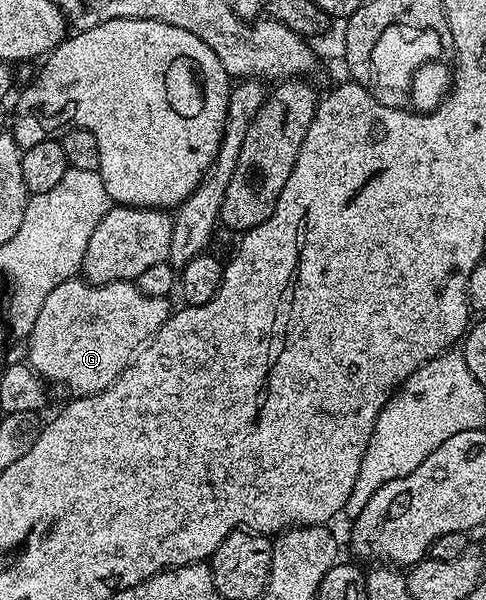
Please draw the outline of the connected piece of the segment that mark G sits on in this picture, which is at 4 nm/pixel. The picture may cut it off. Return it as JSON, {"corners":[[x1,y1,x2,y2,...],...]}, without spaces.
{"corners":[[81,277,63,281,47,295,47,301,35,317,35,329,31,329,27,346,27,363,42,380,51,379,67,387,77,387,76,394,95,395,99,391,108,391,109,386,120,377,133,362,135,356,148,344,149,340,169,320,170,300,166,297,151,297,137,288,136,282,90,283]]}

